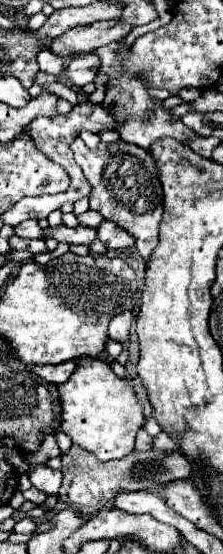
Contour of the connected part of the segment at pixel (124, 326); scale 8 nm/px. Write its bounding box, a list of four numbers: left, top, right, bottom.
[110,311,134,343]

